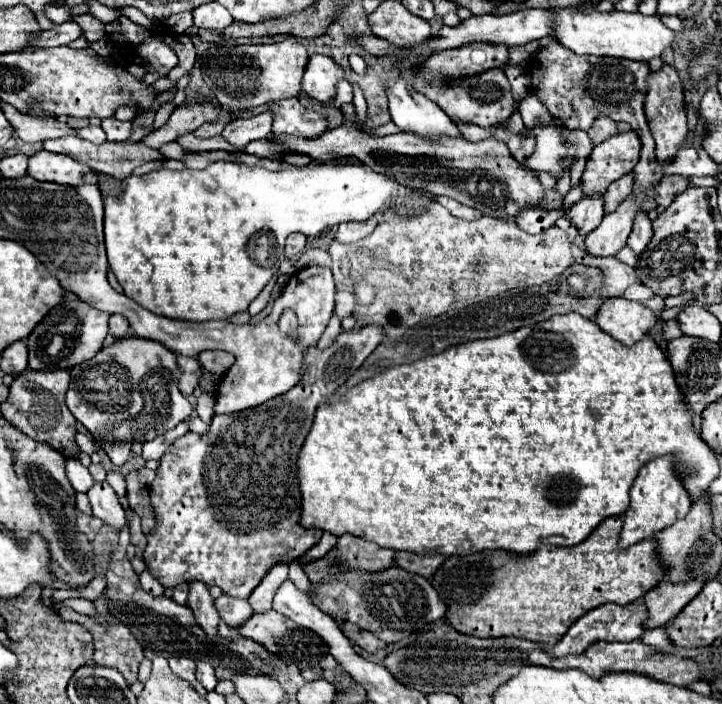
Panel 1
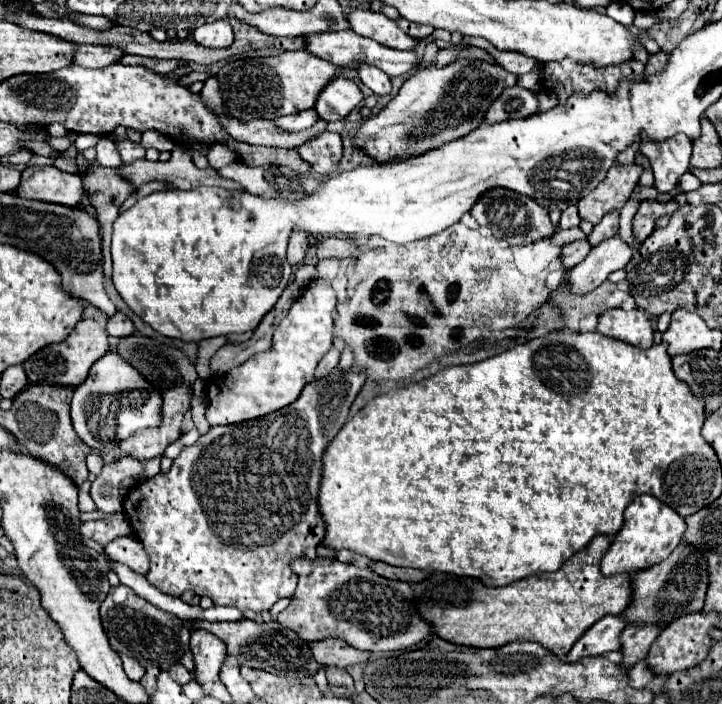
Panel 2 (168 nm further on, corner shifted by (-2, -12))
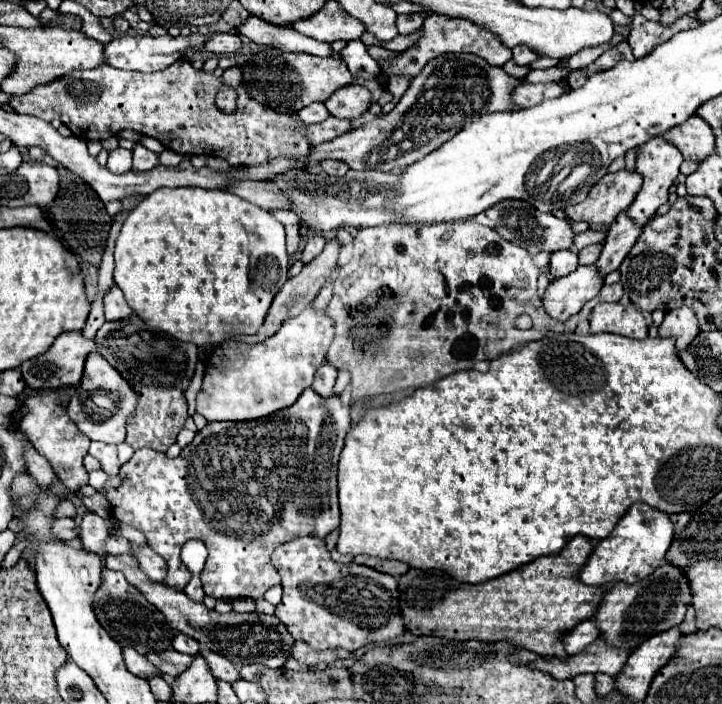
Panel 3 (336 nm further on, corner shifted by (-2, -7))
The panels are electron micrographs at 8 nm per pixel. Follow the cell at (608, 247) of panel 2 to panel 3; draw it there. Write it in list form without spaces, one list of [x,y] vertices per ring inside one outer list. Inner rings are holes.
[[[595,265],[577,267],[567,277],[549,283],[543,295],[543,309],[551,319],[567,321],[579,313],[581,307],[593,299],[601,287],[603,283]]]

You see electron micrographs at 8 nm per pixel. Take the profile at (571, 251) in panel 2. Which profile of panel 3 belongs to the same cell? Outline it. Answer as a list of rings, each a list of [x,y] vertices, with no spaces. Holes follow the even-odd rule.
[[[555,251],[551,253],[551,263],[549,263],[549,273],[553,279],[565,277],[571,271],[577,269],[577,255],[573,251]]]

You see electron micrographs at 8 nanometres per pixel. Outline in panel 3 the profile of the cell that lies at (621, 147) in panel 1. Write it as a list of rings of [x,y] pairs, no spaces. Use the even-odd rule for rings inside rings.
[[[623,169],[617,173],[607,173],[599,183],[593,185],[587,199],[577,205],[569,205],[565,215],[569,221],[611,225],[613,219],[633,203],[641,183],[643,179],[635,171],[629,173]]]

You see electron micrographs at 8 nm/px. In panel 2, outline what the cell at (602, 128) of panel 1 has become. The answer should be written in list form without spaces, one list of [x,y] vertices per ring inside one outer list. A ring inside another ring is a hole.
[[[637,138],[631,146],[627,146],[623,152],[619,152],[619,154],[617,154],[615,162],[617,162],[617,164],[633,164],[633,154],[637,152],[637,146],[639,146],[639,144],[641,144],[641,140]]]

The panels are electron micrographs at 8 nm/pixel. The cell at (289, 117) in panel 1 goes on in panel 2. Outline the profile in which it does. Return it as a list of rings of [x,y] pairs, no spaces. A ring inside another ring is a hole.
[[[325,130],[309,138],[305,144],[297,146],[295,150],[305,162],[309,162],[315,168],[315,172],[319,172],[321,176],[331,176],[337,170],[343,144],[339,134]]]

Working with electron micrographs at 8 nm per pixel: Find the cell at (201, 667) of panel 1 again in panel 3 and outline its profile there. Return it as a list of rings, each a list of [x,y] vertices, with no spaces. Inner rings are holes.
[[[177,633],[173,637],[173,649],[177,649],[179,653],[187,653],[187,655],[197,655],[199,653],[199,643],[195,639],[189,639],[185,637],[183,633]]]

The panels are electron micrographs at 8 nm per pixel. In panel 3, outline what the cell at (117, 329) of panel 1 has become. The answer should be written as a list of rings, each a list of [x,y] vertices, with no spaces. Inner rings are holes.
[[[113,285],[109,289],[109,293],[105,295],[105,317],[107,321],[119,321],[119,319],[125,319],[131,311],[131,307],[127,307],[127,301],[123,297],[123,291]]]

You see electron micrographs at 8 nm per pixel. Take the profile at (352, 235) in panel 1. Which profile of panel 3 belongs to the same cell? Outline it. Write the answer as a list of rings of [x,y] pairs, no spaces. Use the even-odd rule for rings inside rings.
[[[321,235],[309,237],[309,239],[307,239],[307,245],[305,245],[305,249],[303,249],[301,261],[303,261],[303,263],[313,261],[313,259],[323,251],[323,247],[325,247],[325,237],[321,237]]]

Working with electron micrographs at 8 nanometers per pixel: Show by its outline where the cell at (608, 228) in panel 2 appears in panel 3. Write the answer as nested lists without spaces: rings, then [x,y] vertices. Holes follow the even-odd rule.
[[[591,245],[591,247],[585,247],[579,251],[579,265],[593,265],[597,259],[599,259],[599,253],[601,253],[601,245]]]

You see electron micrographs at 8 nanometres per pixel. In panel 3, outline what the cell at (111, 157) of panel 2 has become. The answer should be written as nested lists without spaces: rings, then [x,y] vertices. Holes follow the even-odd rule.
[[[123,147],[111,151],[107,167],[109,167],[109,171],[115,171],[115,175],[123,175],[125,171],[131,171],[131,151],[127,151]]]

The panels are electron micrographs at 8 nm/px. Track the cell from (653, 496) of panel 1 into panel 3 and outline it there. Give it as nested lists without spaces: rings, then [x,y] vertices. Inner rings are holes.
[[[635,503],[627,511],[627,515],[617,523],[611,535],[595,545],[593,553],[579,571],[579,579],[585,585],[601,585],[601,587],[615,581],[637,583],[663,563],[663,557],[671,541],[673,541],[673,523],[669,521],[669,515],[645,503]]]

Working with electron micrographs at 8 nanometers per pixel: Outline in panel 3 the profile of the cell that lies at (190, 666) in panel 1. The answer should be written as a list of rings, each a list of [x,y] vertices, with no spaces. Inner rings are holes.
[[[167,649],[161,653],[147,653],[145,657],[149,659],[151,665],[155,665],[157,669],[161,669],[165,675],[171,675],[171,677],[181,675],[193,661],[193,655],[185,655],[175,649]]]

